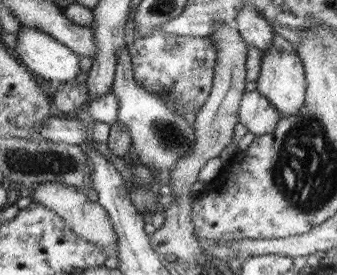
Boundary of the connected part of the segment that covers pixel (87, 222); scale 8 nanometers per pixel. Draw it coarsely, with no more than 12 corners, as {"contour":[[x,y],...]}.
{"contour":[[32,185],[30,197],[81,238],[117,255],[109,213],[85,191]]}

